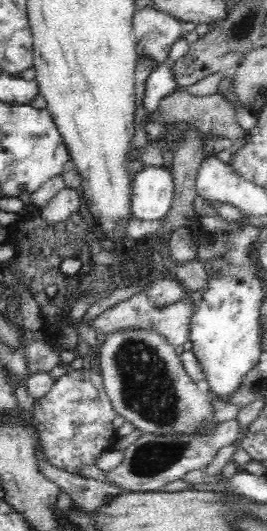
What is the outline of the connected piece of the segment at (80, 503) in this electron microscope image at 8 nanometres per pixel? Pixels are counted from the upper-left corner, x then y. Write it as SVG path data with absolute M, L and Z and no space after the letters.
M35 432L36 457L41 474L58 485L61 491L66 492L73 500L73 508L78 510L87 510L89 513L97 513L99 504L107 496L121 494L122 488L111 483L101 482L99 480L79 477L79 475L65 476L63 470L53 467L43 453L39 451L37 442L37 432Z

